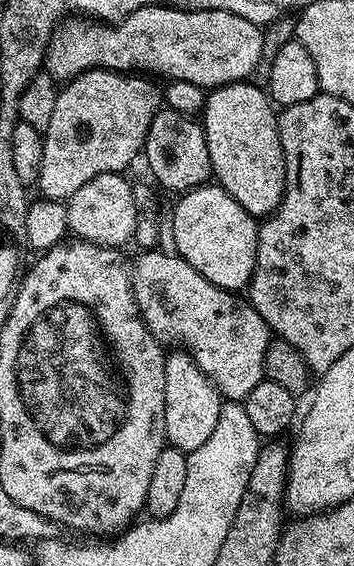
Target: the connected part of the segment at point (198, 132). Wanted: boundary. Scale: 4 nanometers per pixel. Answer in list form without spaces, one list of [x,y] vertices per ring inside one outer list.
[[[162,108],[151,120],[143,149],[143,160],[153,173],[152,181],[162,191],[184,192],[204,186],[210,181],[213,169],[207,152],[204,125],[196,117]]]

